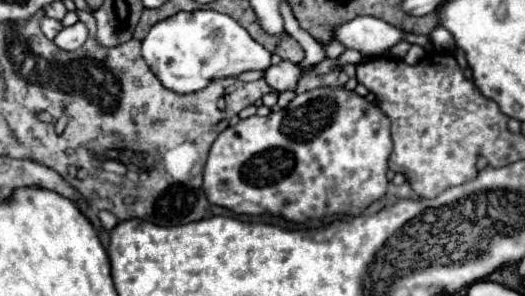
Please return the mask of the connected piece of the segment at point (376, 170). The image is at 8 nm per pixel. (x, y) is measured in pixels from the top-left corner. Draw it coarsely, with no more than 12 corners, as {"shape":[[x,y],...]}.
{"shape":[[344,87],[224,129],[212,205],[292,223],[388,189],[390,119]]}

